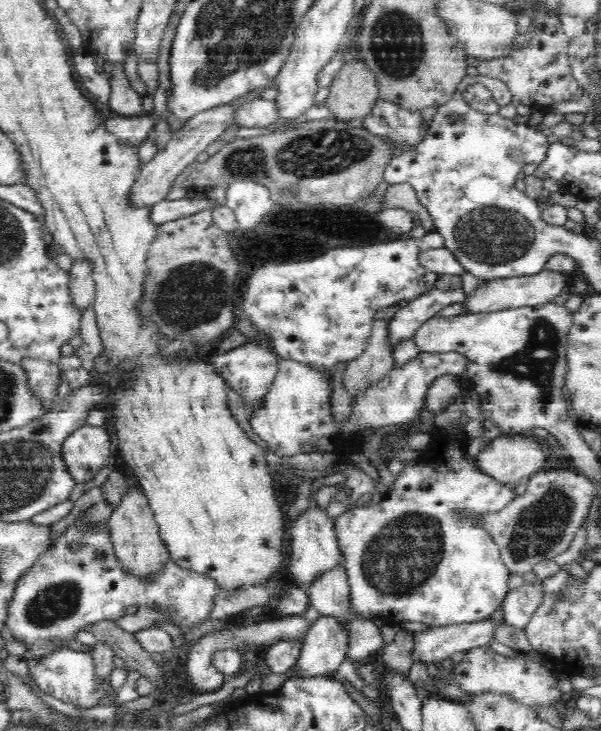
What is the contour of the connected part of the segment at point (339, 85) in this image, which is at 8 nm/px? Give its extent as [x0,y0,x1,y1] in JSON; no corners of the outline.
[325,59,380,123]

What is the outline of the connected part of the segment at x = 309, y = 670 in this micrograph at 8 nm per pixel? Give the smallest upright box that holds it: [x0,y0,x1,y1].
[287,618,347,679]

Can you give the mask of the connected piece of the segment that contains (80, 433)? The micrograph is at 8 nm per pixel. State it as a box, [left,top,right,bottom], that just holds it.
[61,424,111,484]

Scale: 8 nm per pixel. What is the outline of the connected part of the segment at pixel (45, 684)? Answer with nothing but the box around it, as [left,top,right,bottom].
[28,650,111,708]

